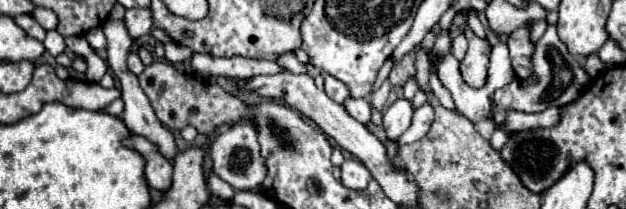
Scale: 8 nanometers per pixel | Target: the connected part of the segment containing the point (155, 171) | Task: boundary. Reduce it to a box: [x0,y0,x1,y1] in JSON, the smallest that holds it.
[124,131,172,191]

